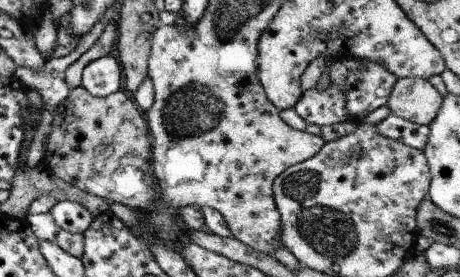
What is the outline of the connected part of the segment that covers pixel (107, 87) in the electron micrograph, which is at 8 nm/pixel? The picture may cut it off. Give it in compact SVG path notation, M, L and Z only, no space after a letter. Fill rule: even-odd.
M104 55L90 61L82 70L80 86L91 96L104 97L119 90L120 66L113 56Z

